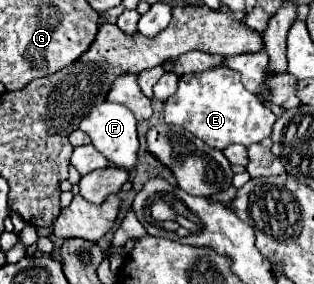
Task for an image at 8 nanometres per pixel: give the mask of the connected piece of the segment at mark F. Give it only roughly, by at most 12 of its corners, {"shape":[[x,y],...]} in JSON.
{"shape":[[102,101],[80,129],[116,167],[134,169],[136,117]]}

